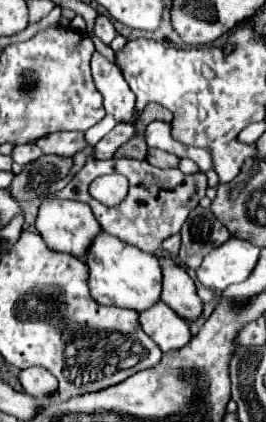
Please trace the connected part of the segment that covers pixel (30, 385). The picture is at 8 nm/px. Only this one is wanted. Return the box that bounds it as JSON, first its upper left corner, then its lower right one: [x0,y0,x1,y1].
[19,367,57,399]

